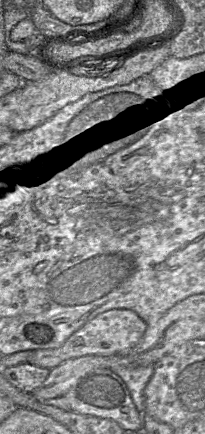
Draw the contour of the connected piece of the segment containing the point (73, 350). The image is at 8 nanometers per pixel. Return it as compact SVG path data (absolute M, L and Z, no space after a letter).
M111 309L89 320L75 331L60 347L30 351L28 363L52 369L71 358L86 355L124 354L138 344L146 329L147 323L133 310Z

